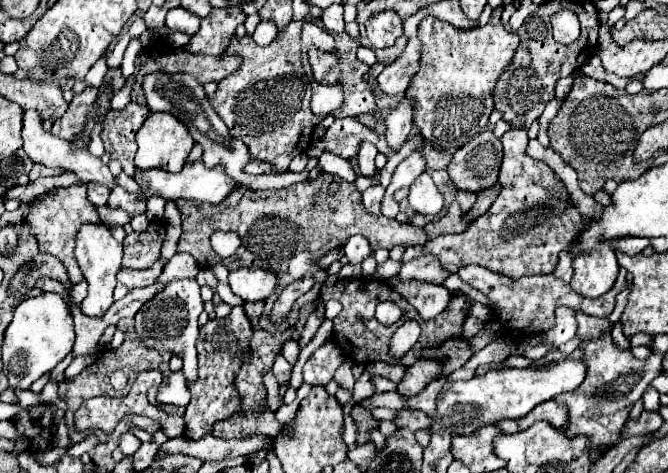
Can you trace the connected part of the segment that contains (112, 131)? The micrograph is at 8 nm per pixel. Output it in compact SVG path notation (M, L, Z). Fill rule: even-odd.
M130 102L122 110L110 110L104 118L100 138L104 142L106 154L118 160L128 176L134 174L134 154L136 154L136 132L144 124L146 106Z

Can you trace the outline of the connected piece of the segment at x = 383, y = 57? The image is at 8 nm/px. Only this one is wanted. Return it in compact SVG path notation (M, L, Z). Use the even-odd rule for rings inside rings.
M398 42L396 44L396 50L376 50L376 58L382 62L382 64L392 64L400 54L402 54L402 50L406 48L406 42Z

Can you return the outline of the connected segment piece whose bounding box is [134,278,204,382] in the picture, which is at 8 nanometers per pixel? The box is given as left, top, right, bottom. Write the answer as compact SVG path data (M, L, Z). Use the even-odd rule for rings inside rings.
M194 278L174 280L162 292L148 300L138 314L134 316L136 334L146 348L156 352L170 352L180 356L184 362L184 376L192 382L196 378L196 338L198 338L198 316L202 312L202 298L200 298L200 284Z

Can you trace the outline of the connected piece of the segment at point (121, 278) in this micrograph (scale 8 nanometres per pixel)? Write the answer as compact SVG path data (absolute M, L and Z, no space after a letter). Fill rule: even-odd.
M156 260L150 268L146 270L130 270L130 268L120 268L118 270L118 282L124 284L128 290L132 288L144 288L144 286L150 286L156 282L156 278L160 276L164 268L164 260Z

